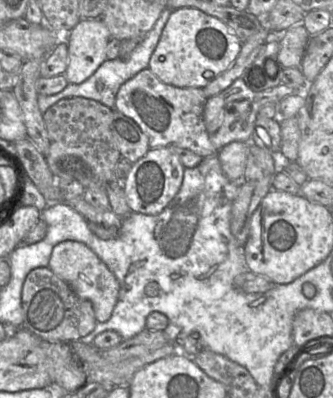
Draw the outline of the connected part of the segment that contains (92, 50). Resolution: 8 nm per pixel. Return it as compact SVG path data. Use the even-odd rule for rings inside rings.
M100 18L81 19L67 35L62 35L60 40L65 40L68 47L68 65L63 74L68 83L82 83L107 60L106 50L110 39L111 34Z

